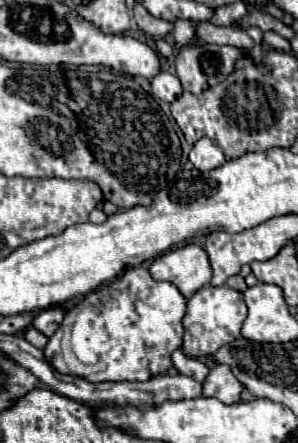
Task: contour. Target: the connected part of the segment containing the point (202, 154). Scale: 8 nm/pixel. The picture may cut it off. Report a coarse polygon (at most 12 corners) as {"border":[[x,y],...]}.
{"border":[[200,139],[190,151],[190,161],[200,171],[220,167],[222,149]]}

